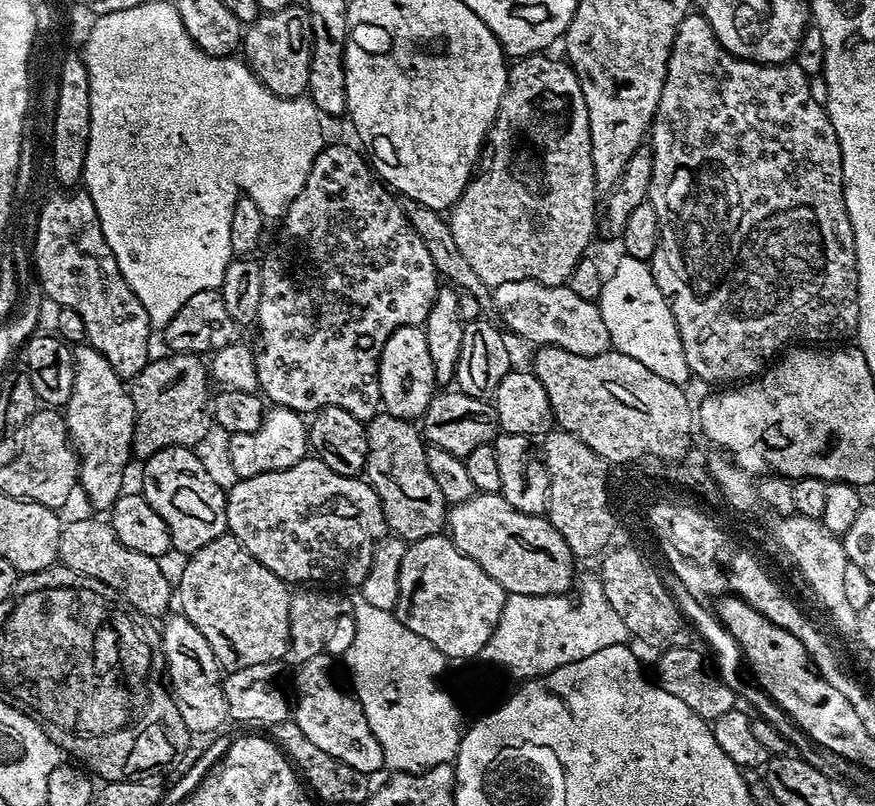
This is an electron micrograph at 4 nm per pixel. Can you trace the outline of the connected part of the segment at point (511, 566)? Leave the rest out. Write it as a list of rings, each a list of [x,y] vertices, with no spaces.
[[[481,492],[461,504],[453,504],[448,509],[446,521],[447,535],[458,546],[466,558],[474,558],[498,586],[504,588],[507,595],[530,594],[531,596],[562,596],[573,587],[577,579],[577,557],[573,556],[570,546],[566,546],[566,538],[558,534],[558,530],[544,516],[522,514],[522,510],[514,510],[506,498],[495,492]]]

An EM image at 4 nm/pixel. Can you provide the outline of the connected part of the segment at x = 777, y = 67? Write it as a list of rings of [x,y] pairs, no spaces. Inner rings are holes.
[[[695,10],[689,11],[688,15],[682,18],[678,34],[674,34],[666,82],[662,86],[662,98],[658,102],[656,117],[652,119],[650,129],[654,170],[648,187],[648,200],[657,212],[659,224],[659,240],[651,256],[650,265],[658,289],[665,296],[674,316],[691,375],[696,380],[709,380],[710,383],[716,384],[712,386],[728,386],[733,382],[744,382],[755,377],[769,367],[773,357],[785,346],[792,346],[797,342],[847,341],[844,339],[847,336],[849,339],[858,326],[856,247],[844,197],[842,150],[838,134],[828,117],[827,107],[814,102],[810,95],[808,78],[794,62],[756,64],[753,60],[743,60],[741,56],[727,52],[718,42],[710,22],[706,22],[706,18]]]

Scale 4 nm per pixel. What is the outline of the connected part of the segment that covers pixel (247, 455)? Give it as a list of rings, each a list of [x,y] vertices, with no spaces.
[[[269,407],[262,426],[250,434],[231,433],[228,440],[228,464],[233,477],[245,480],[274,470],[286,470],[309,455],[308,424],[301,413],[289,408]]]

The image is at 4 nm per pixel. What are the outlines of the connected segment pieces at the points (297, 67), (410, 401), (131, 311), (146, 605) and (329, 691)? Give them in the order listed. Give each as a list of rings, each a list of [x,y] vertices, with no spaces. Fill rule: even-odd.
[[[289,3],[277,12],[264,12],[254,23],[247,25],[242,36],[242,59],[249,70],[270,90],[279,96],[305,95],[310,78],[312,57],[312,16],[307,7]]]
[[[423,327],[394,330],[380,355],[380,403],[383,411],[389,416],[415,421],[423,417],[426,406],[430,406],[437,391],[434,362],[430,362]]]
[[[60,190],[57,196],[49,195],[43,201],[40,217],[37,222],[37,238],[36,244],[33,246],[32,259],[34,261],[34,276],[43,288],[43,294],[49,301],[53,300],[53,305],[61,308],[69,308],[74,310],[74,314],[82,317],[82,326],[86,326],[85,341],[92,345],[94,350],[98,350],[98,354],[102,354],[102,358],[106,358],[106,362],[110,362],[110,366],[114,370],[114,374],[118,374],[120,379],[125,382],[131,382],[141,370],[148,364],[150,353],[148,353],[148,343],[152,340],[154,329],[150,318],[146,314],[146,310],[142,310],[142,302],[138,302],[138,294],[134,294],[134,290],[130,290],[130,286],[126,282],[126,278],[122,278],[122,270],[118,270],[118,262],[114,258],[114,250],[110,250],[110,246],[106,242],[106,238],[100,229],[98,222],[98,214],[94,210],[94,202],[90,199],[87,192],[83,190]]]
[[[72,520],[63,525],[58,542],[59,563],[65,568],[74,570],[83,576],[94,578],[106,586],[128,607],[149,618],[163,617],[169,611],[168,603],[174,600],[174,584],[168,581],[159,559],[146,554],[138,554],[138,550],[130,550],[130,546],[122,546],[118,542],[118,534],[114,534],[111,523],[100,520]]]
[[[327,651],[310,658],[295,669],[296,696],[294,692],[294,719],[298,730],[314,742],[326,754],[338,758],[338,762],[346,762],[346,766],[354,766],[354,770],[375,774],[379,768],[385,767],[382,746],[378,746],[378,738],[374,738],[374,730],[370,730],[370,722],[366,722],[366,714],[356,700],[355,695],[343,692],[332,681],[333,657]]]

